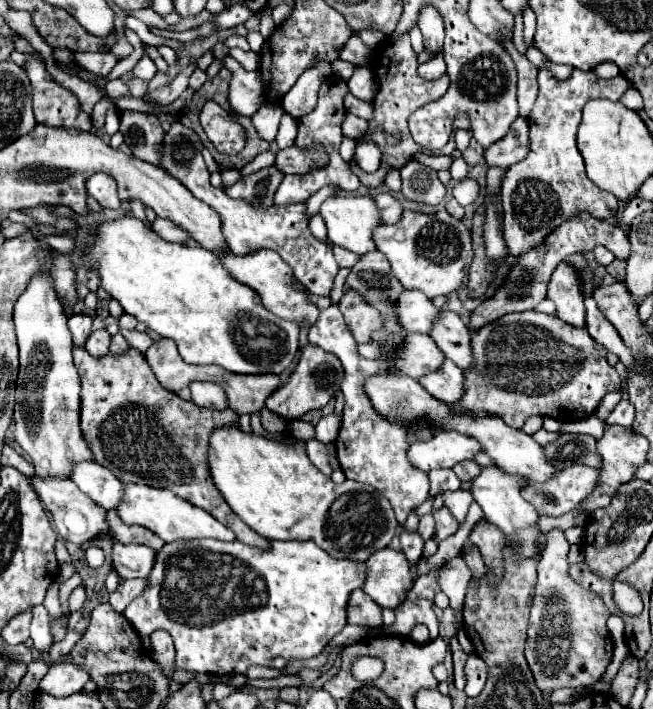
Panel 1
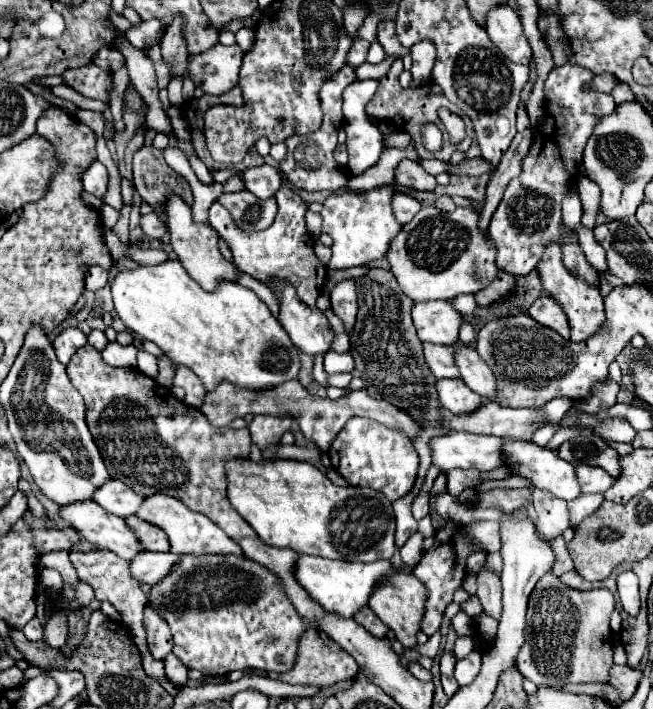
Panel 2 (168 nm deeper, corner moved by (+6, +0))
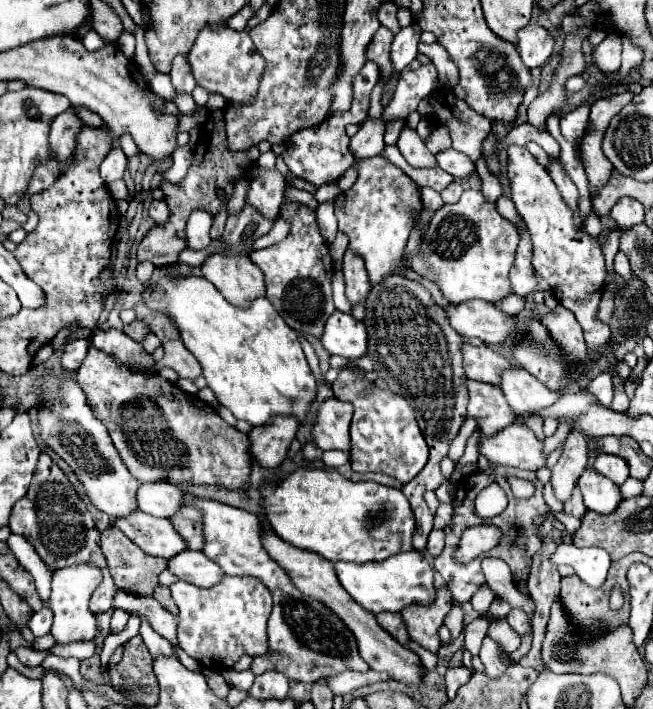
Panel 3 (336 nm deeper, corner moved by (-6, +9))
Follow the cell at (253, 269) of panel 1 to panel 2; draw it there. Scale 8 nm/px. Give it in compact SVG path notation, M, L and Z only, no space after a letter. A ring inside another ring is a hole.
M272 279L280 285L280 295L276 295L278 301L278 321L284 327L284 331L290 335L292 343L308 355L326 353L332 343L332 329L324 313L316 307L308 307L306 303L300 303L296 289L288 285L288 281Z

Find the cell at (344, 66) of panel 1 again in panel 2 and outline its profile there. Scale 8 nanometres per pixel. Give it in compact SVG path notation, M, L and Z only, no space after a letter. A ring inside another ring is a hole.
M388 56L385 60L378 64L363 63L355 69L356 76L359 80L382 78L390 69L392 63L397 59L397 56Z

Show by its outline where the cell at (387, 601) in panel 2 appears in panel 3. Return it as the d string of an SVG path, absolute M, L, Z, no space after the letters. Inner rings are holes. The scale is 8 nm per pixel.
M438 588L438 598L432 606L408 606L402 612L410 638L430 652L440 650L438 630L452 608L452 594L448 588Z

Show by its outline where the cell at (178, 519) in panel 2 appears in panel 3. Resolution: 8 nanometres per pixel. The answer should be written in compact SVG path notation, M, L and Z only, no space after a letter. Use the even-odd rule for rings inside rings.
M184 496L188 506L196 506L204 512L204 554L214 562L220 562L228 576L252 576L270 590L274 598L274 608L268 620L268 654L254 656L252 672L264 674L268 670L278 670L290 680L316 682L324 676L334 676L344 670L368 672L368 664L358 654L358 644L354 634L346 624L326 606L314 598L304 596L288 578L288 574L270 558L262 546L262 524L252 512L226 506L214 500Z

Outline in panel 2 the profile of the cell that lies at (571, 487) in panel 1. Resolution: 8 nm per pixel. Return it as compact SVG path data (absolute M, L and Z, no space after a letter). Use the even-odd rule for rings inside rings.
M576 465L576 475L580 479L582 493L604 493L612 485L612 477L600 467Z

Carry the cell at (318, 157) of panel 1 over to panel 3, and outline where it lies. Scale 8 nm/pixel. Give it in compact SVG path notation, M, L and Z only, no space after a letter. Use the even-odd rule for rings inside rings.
M278 170L260 172L256 180L250 180L246 192L246 204L256 208L258 214L264 214L264 218L276 220L280 214L284 188L286 188L286 180Z

